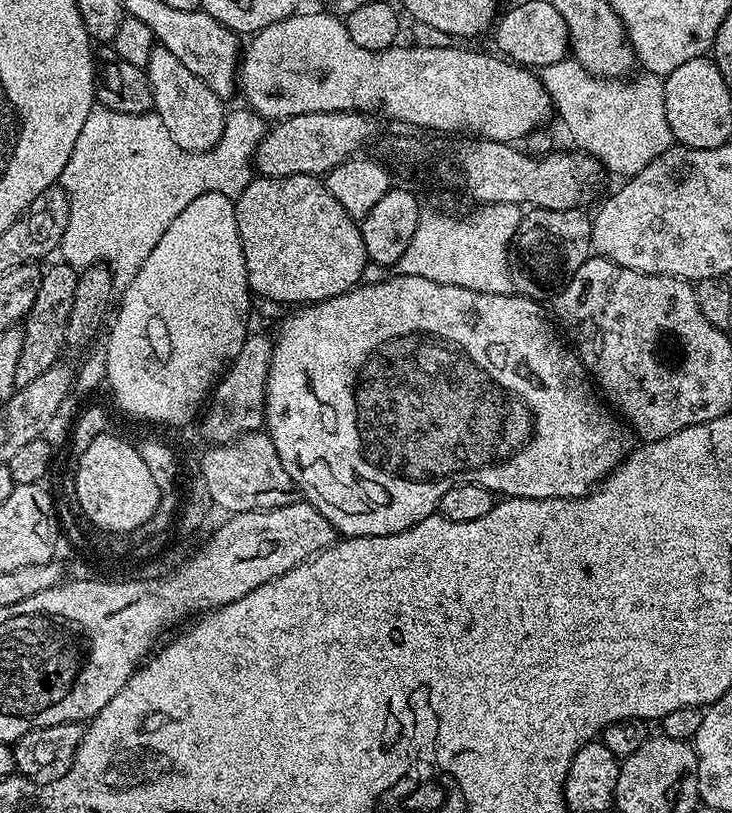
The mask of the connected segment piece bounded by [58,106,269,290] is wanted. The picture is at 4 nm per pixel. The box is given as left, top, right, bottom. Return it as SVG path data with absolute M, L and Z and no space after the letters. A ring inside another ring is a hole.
M241 106L241 108L234 109L233 112L231 109L225 115L224 129L213 148L205 152L191 152L190 150L182 150L182 146L178 146L178 142L174 142L174 138L170 138L170 130L166 130L162 118L157 116L155 111L143 112L142 114L118 114L118 110L93 107L92 113L88 115L86 123L82 126L82 134L78 134L78 142L74 142L74 150L70 150L70 162L66 162L58 181L59 187L63 188L65 195L68 196L69 210L66 234L62 234L58 249L59 255L64 255L61 256L63 263L77 270L91 268L94 264L103 264L112 274L113 289L128 288L134 274L138 274L138 270L142 270L142 262L146 262L146 258L150 258L150 250L154 250L154 246L158 246L158 238L162 238L162 234L166 234L170 222L174 222L174 218L178 218L178 214L182 214L182 210L186 210L186 206L190 206L190 202L194 202L194 198L199 198L200 195L207 192L217 192L235 198L242 194L242 190L246 190L246 186L254 179L250 161L255 157L256 147L260 145L268 130L269 125L264 117L259 116L247 106Z

